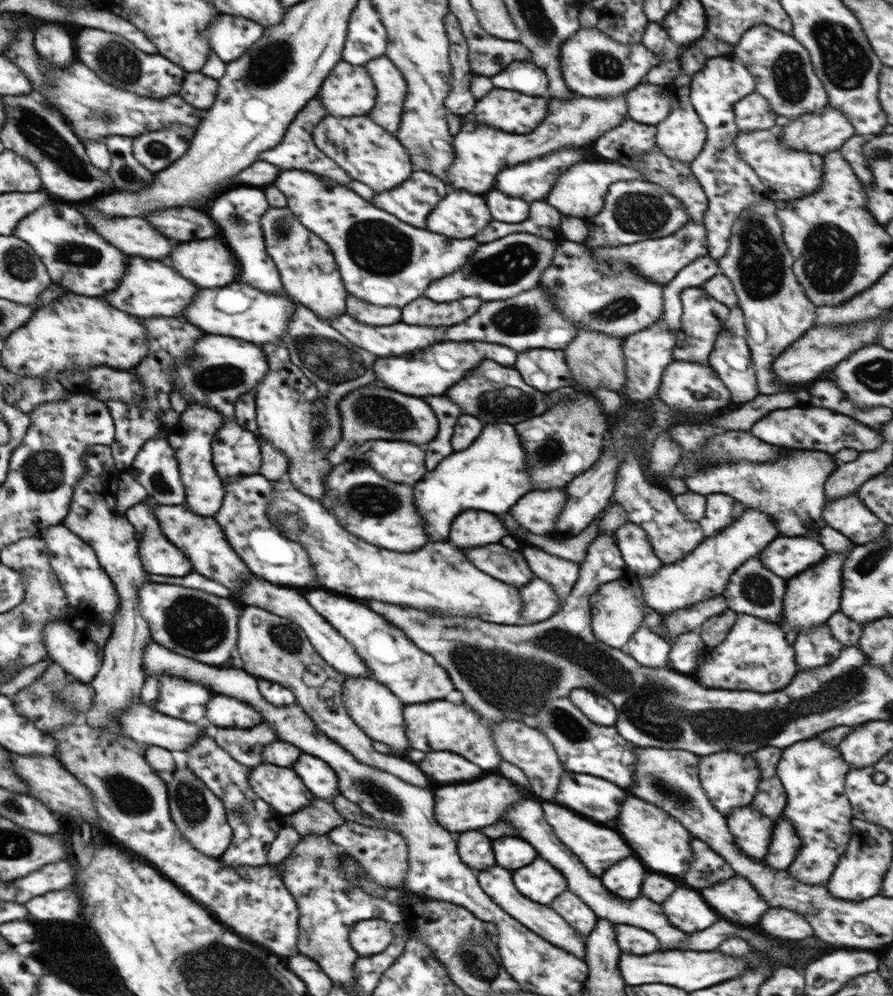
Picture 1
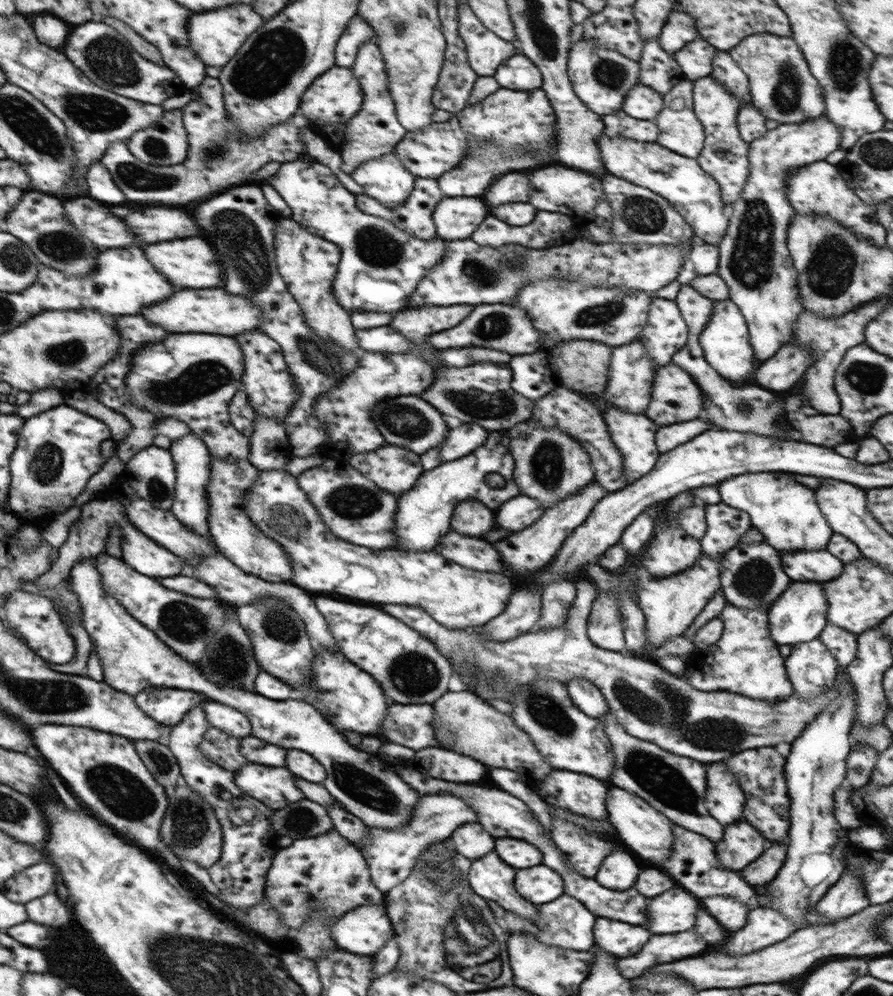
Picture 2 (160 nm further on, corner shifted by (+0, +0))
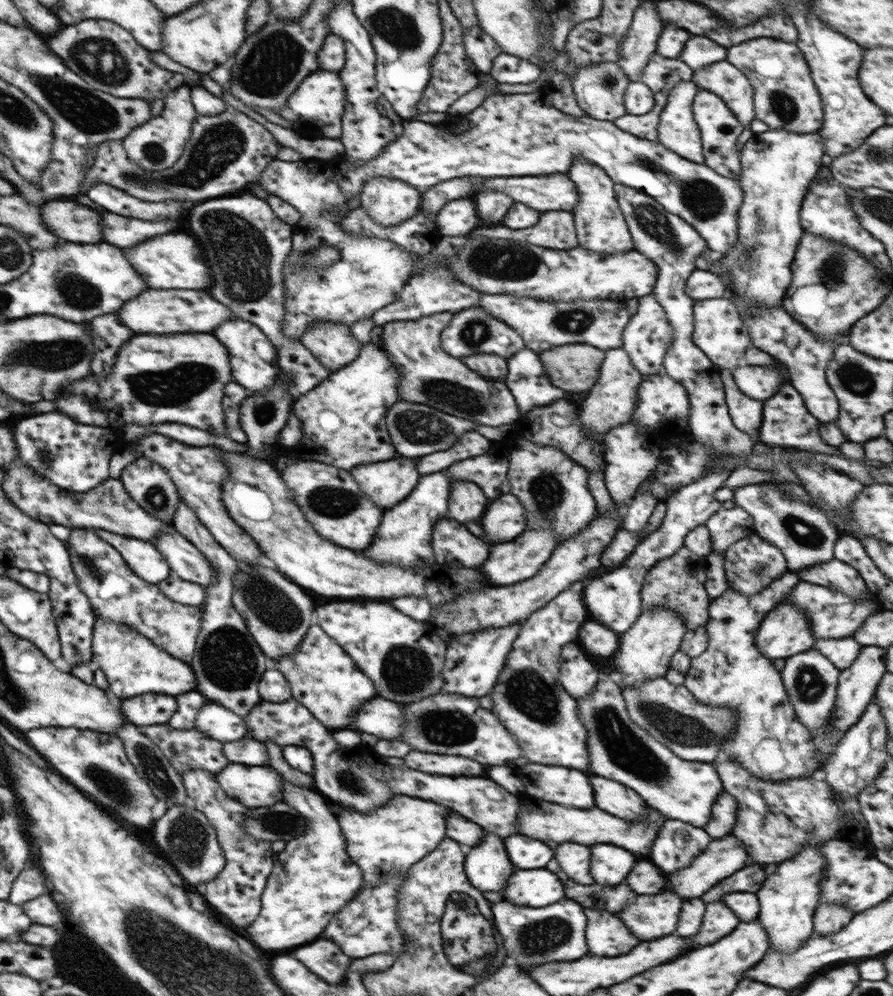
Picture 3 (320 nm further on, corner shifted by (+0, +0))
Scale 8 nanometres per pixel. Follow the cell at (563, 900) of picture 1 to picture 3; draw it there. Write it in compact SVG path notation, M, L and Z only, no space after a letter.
M483 892L484 898L491 903L492 917L496 934L500 934L501 942L506 950L506 960L515 964L520 970L528 967L552 962L574 961L589 954L586 944L586 919L585 908L573 900L563 898L555 904L544 906L543 908L529 908L517 906L503 901L503 896L496 892Z

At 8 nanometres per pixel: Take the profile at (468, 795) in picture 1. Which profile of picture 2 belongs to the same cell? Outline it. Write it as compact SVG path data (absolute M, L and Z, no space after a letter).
M438 794L422 796L407 825L398 830L367 827L359 851L368 863L371 882L382 893L388 893L393 886L408 878L420 855L426 852L431 844L450 839L454 830L466 822L476 822L476 812L452 794Z

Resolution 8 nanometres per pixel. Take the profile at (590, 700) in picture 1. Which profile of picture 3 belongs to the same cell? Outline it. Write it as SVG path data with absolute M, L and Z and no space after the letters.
M577 641L564 645L560 655L560 684L576 700L596 690L599 670Z

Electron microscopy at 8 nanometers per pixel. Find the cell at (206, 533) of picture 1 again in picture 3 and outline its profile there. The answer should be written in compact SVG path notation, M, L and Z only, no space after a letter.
M14 460L8 478L4 481L3 491L8 498L29 517L44 524L60 524L68 528L102 529L114 534L130 535L132 538L145 539L150 542L156 537L162 537L172 528L170 522L152 516L135 501L119 479L109 479L103 485L84 494L76 491L60 490L58 486L44 476L34 474L33 470L22 461Z

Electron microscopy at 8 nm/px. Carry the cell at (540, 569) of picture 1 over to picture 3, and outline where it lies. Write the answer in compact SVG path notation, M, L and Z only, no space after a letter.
M582 581L572 583L546 606L533 612L526 621L523 621L490 698L493 702L492 714L499 718L512 736L516 736L516 742L520 742L520 748L530 762L568 768L574 766L576 770L589 772L587 734L583 722L579 719L577 701L566 692L559 679L561 650L564 645L577 641L580 627L589 619L583 601L584 587Z

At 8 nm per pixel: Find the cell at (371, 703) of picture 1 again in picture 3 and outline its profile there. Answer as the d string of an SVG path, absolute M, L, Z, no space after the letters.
M313 621L295 653L269 661L290 683L291 694L330 730L349 728L351 718L362 705L378 696L374 683L354 664L352 657Z

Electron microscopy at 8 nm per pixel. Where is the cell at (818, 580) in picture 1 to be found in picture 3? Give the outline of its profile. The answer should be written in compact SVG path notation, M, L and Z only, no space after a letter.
M791 602L778 603L755 632L755 647L767 658L788 658L810 650L816 641L805 612Z

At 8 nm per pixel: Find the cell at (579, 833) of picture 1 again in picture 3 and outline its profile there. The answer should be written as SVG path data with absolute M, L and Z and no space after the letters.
M564 842L556 848L558 866L566 872L566 876L584 886L595 883L593 876L590 876L590 861L588 846L576 842Z

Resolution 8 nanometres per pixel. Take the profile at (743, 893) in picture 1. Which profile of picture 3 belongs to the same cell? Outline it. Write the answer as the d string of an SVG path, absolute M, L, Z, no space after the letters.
M722 901L708 903L698 936L684 938L684 940L688 942L688 948L696 948L696 940L698 940L698 946L708 946L708 944L728 936L739 925L740 920L736 914L732 913L726 904L722 904Z

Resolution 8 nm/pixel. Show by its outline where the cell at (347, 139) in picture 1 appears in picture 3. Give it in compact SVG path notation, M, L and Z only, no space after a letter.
M376 176L364 183L361 207L368 217L382 226L396 226L416 216L422 193L407 182Z

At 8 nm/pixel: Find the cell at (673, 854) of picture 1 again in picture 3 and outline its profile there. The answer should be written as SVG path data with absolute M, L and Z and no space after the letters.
M592 774L596 806L624 820L643 821L647 815L645 800L624 784Z

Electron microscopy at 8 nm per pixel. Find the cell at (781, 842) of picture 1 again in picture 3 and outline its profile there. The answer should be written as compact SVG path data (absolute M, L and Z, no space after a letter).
M748 864L748 866L737 870L732 876L728 876L728 878L714 885L712 889L709 889L701 897L701 900L706 902L706 904L721 902L722 895L737 891L740 893L756 894L758 890L761 890L762 883L772 870L773 867Z

